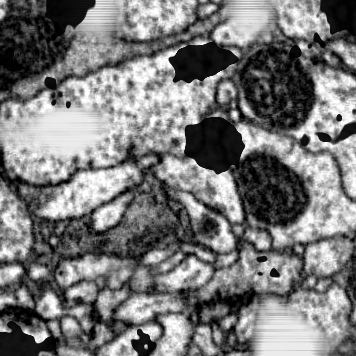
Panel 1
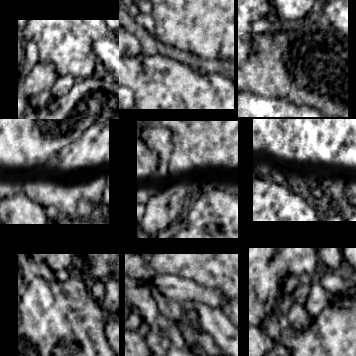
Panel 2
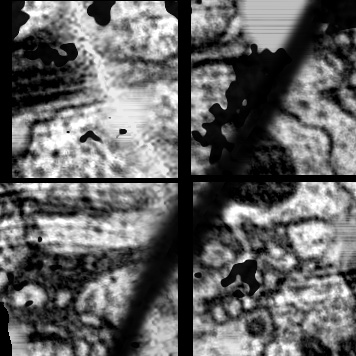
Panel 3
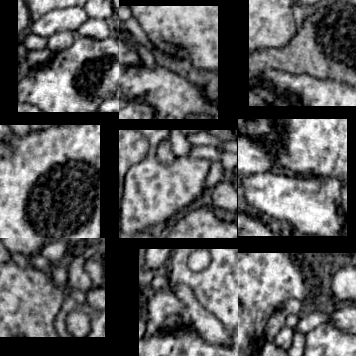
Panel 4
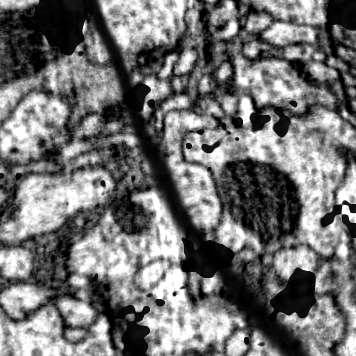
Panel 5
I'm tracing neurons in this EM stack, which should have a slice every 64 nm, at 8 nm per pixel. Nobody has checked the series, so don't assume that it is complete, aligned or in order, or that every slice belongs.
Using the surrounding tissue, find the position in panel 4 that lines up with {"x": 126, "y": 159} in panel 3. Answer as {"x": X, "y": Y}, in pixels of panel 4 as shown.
{"x": 264, "y": 133}

